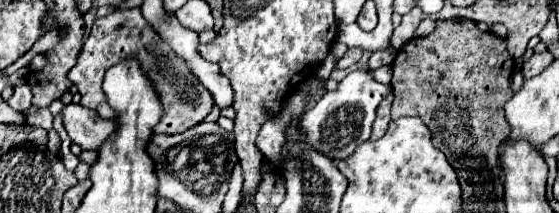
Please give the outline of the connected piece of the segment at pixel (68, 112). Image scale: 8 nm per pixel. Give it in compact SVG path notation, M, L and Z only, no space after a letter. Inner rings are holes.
M69 103L61 111L63 115L63 127L67 129L67 135L73 143L77 143L81 149L93 149L97 151L99 145L113 133L115 121L113 119L101 119L95 111Z

